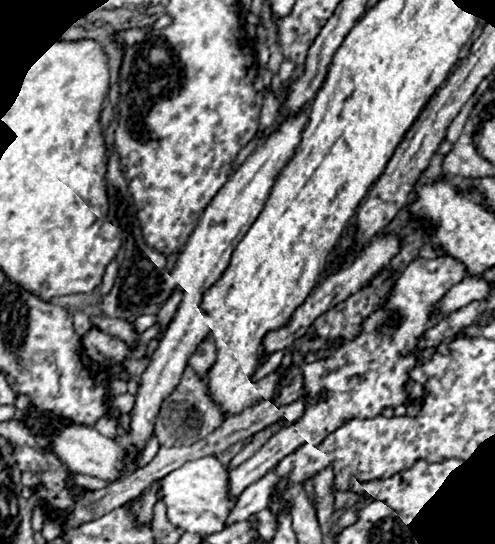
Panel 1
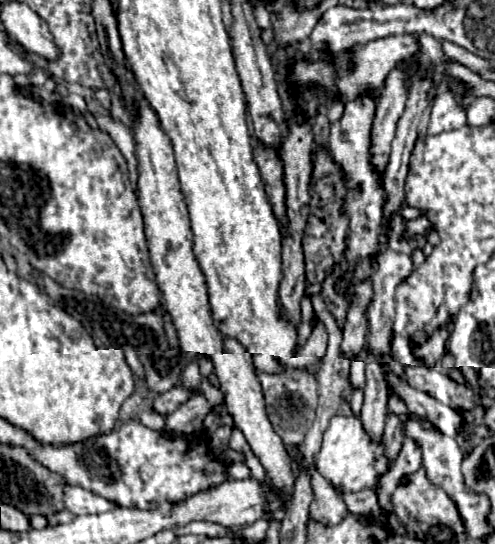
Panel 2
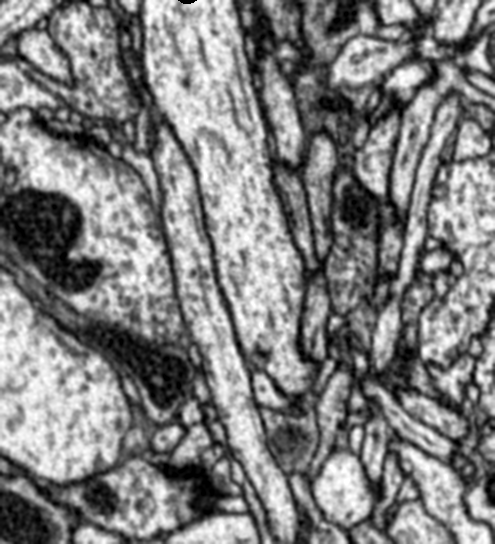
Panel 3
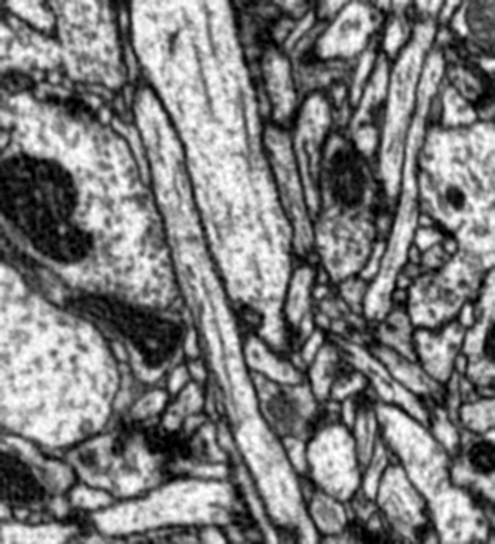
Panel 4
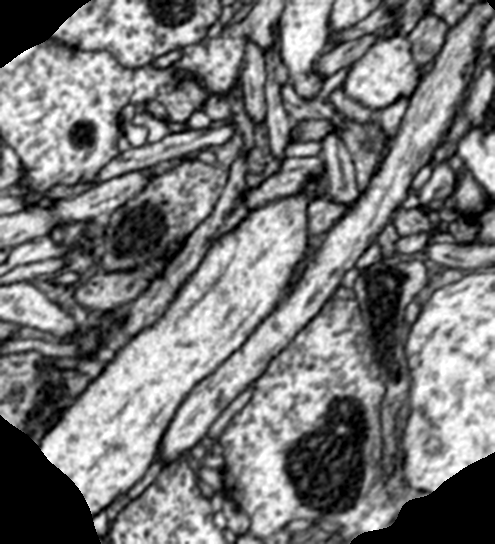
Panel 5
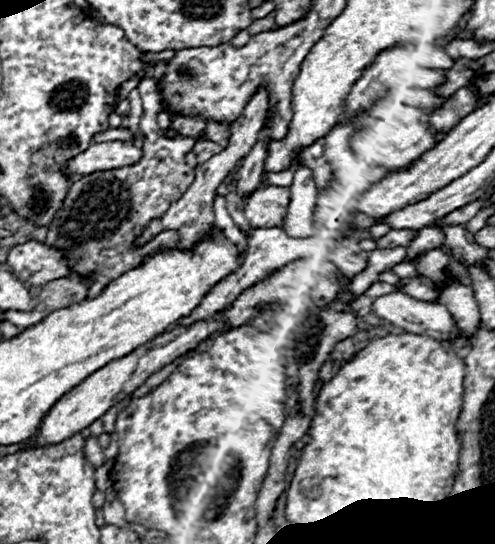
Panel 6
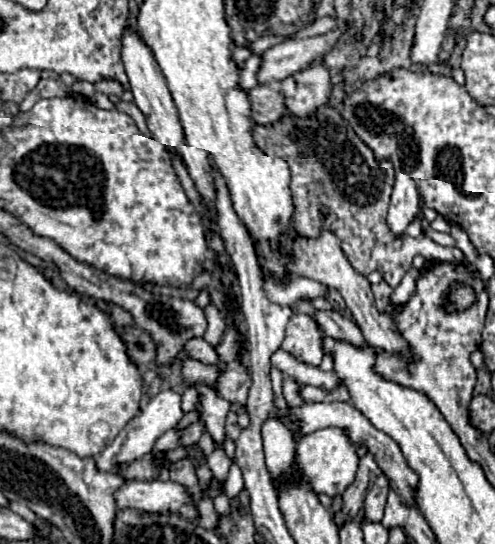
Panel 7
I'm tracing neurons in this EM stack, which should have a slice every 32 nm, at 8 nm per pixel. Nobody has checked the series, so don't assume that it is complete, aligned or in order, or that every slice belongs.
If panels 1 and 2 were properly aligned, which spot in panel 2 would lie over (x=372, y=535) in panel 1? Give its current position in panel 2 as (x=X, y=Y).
(x=478, y=354)

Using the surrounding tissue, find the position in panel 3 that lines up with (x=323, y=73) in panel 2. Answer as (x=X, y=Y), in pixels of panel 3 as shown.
(x=346, y=103)

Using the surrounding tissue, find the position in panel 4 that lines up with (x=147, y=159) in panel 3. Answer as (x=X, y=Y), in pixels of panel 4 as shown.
(x=135, y=129)

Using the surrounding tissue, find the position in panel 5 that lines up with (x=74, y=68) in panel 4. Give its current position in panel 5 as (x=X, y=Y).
(x=198, y=512)

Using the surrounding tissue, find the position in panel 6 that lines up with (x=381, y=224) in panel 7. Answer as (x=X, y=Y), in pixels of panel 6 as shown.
(x=143, y=170)

